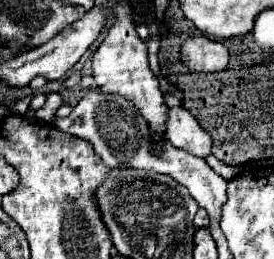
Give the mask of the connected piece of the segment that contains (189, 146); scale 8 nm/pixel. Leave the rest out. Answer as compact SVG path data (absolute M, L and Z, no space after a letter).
M171 108L167 118L167 140L197 158L211 154L211 136L197 126L197 120L185 108Z

